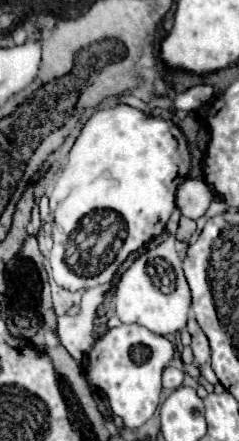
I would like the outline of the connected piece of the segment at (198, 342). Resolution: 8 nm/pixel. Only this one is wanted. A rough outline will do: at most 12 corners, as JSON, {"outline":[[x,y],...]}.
{"outline":[[189,319],[193,357],[199,365],[211,357],[209,341],[199,323]]}

